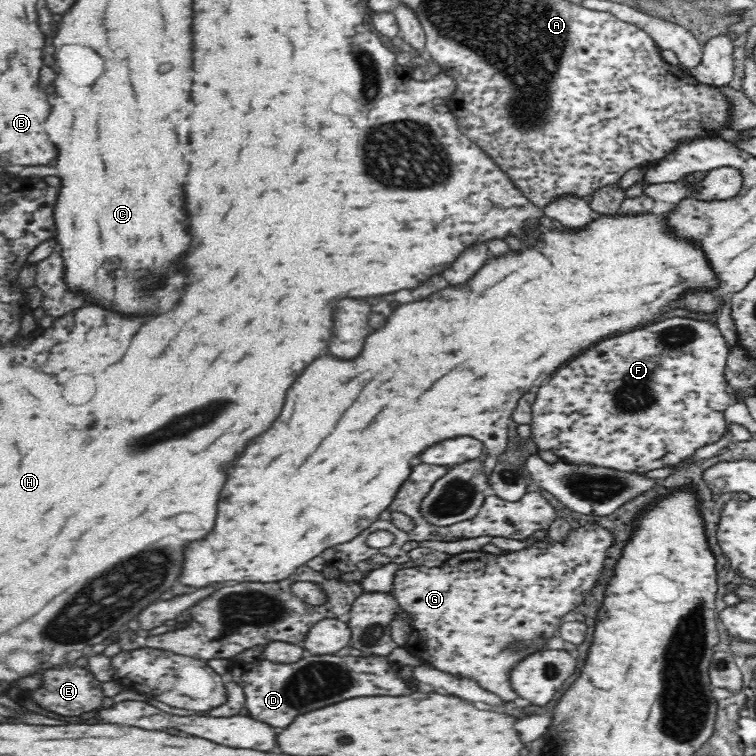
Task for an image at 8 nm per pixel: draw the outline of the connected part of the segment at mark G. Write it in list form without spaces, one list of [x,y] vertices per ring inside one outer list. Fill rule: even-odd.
[[[585,526],[571,529],[568,542],[536,541],[525,549],[498,556],[483,550],[464,552],[452,555],[438,567],[416,565],[396,570],[392,593],[413,618],[406,650],[442,672],[476,680],[482,688],[494,692],[503,701],[516,700],[517,694],[510,685],[508,670],[522,658],[541,650],[550,638],[558,635],[558,624],[569,616],[570,611],[574,612],[574,608],[584,601],[584,594],[600,578],[611,539],[606,528]]]

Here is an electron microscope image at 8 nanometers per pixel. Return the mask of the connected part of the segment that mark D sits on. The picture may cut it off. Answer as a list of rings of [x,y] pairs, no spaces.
[[[335,653],[312,655],[310,657],[302,657],[299,661],[284,664],[268,662],[266,659],[258,658],[254,662],[238,662],[238,664],[232,664],[229,668],[229,676],[232,674],[234,682],[240,684],[244,688],[244,694],[246,694],[246,710],[250,712],[250,718],[254,720],[260,720],[260,722],[266,722],[270,726],[280,726],[280,728],[286,728],[292,724],[294,716],[298,714],[306,714],[310,710],[316,710],[316,708],[322,708],[322,706],[328,706],[328,704],[336,704],[340,700],[348,700],[348,698],[356,698],[356,696],[402,696],[402,694],[412,694],[412,692],[434,692],[432,686],[424,684],[424,690],[418,686],[418,682],[412,678],[410,682],[416,684],[416,686],[410,686],[394,668],[392,664],[388,662],[386,656],[380,656],[376,654],[368,654],[368,656],[352,656],[344,655],[338,656]]]

